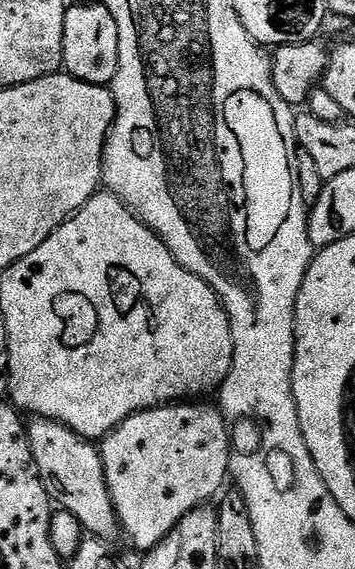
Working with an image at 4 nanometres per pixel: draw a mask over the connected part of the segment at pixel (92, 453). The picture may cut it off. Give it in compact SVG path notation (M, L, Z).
M32 418L27 436L33 449L37 473L52 500L62 510L73 513L73 517L77 517L88 536L114 540L114 535L118 536L121 528L105 481L105 469L103 459L99 455L99 447L92 440L82 439L77 433L73 433L73 429L69 429L64 423L52 419Z

